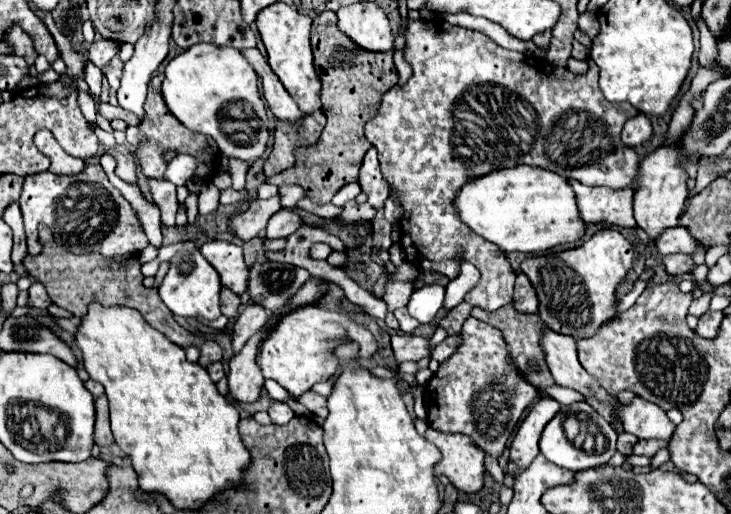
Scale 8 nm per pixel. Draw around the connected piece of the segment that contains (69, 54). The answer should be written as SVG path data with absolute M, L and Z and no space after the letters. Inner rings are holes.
M36 12L42 20L44 20L44 24L46 24L46 28L50 30L50 34L54 36L54 40L56 40L56 44L58 44L58 50L60 50L60 58L66 62L66 66L68 66L68 76L82 76L82 68L84 68L84 60L72 50L72 46L70 46L70 40L68 38L64 38L64 34L62 32L58 32L58 28L54 26L54 20L52 20L52 16L44 16L42 12Z

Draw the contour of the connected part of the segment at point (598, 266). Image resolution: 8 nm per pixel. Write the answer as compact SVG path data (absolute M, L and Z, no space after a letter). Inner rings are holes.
M596 230L582 246L562 250L558 254L524 258L520 270L526 272L540 300L542 322L574 340L588 338L604 320L616 316L616 286L632 268L632 244L616 230Z

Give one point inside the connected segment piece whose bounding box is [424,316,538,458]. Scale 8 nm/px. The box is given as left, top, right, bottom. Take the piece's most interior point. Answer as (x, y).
(479, 391)

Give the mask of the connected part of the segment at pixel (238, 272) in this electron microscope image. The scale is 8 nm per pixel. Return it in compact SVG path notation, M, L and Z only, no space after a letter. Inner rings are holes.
M208 240L198 250L216 268L224 286L228 286L236 294L244 294L248 266L244 264L242 248L236 242Z

